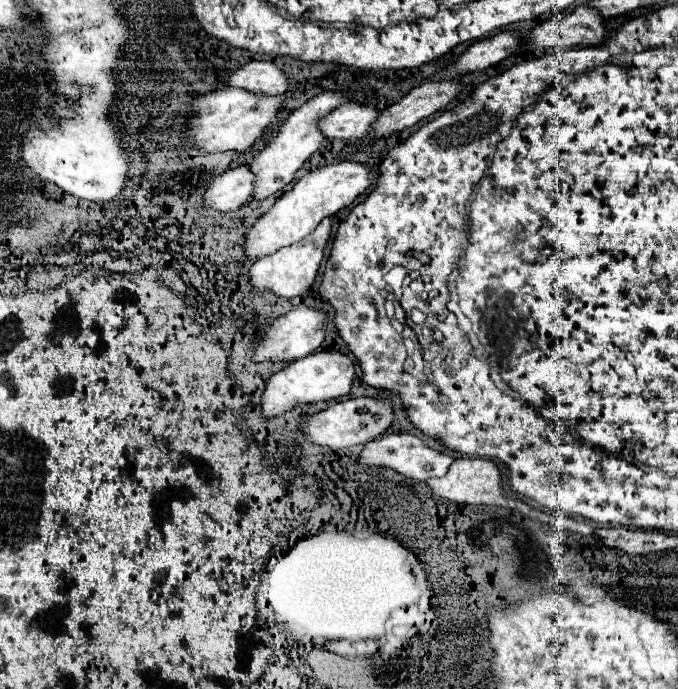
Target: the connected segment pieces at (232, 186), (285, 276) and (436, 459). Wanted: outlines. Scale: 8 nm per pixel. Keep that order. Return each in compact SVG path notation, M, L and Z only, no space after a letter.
M240 165L224 171L218 179L214 179L204 193L204 205L214 207L222 213L236 211L244 203L252 199L252 169L248 165Z
M326 217L302 241L298 241L294 245L288 245L284 249L278 249L276 253L254 261L254 265L250 269L252 285L258 287L258 289L268 289L268 291L272 291L272 293L276 293L280 297L286 297L286 299L292 299L292 297L298 297L298 295L304 295L306 291L310 291L314 281L316 281L322 257L324 257L324 249L328 245L328 239L330 239L330 233L332 233L332 225L334 225L334 219Z
M388 433L376 441L370 441L364 445L362 453L360 453L360 461L364 465L380 465L380 467L390 467L398 473L402 473L408 479L418 479L418 481L426 481L432 477L440 477L448 471L448 467L452 465L454 457L446 455L434 447L430 447L422 437L416 437L412 433Z

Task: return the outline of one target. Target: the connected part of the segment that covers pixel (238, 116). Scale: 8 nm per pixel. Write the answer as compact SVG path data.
M218 89L208 93L206 97L198 97L194 103L194 113L190 121L190 135L188 139L204 149L204 151L246 151L262 137L262 133L270 127L270 123L278 117L286 103L286 95L258 95L258 93L246 93L246 89Z

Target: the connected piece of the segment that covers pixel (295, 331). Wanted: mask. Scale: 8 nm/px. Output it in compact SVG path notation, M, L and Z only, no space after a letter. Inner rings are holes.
M298 305L292 311L288 311L286 315L274 319L270 323L270 327L264 331L262 341L258 343L258 347L254 349L254 361L296 361L302 357L308 357L310 353L314 353L326 339L328 335L328 315L312 305Z

